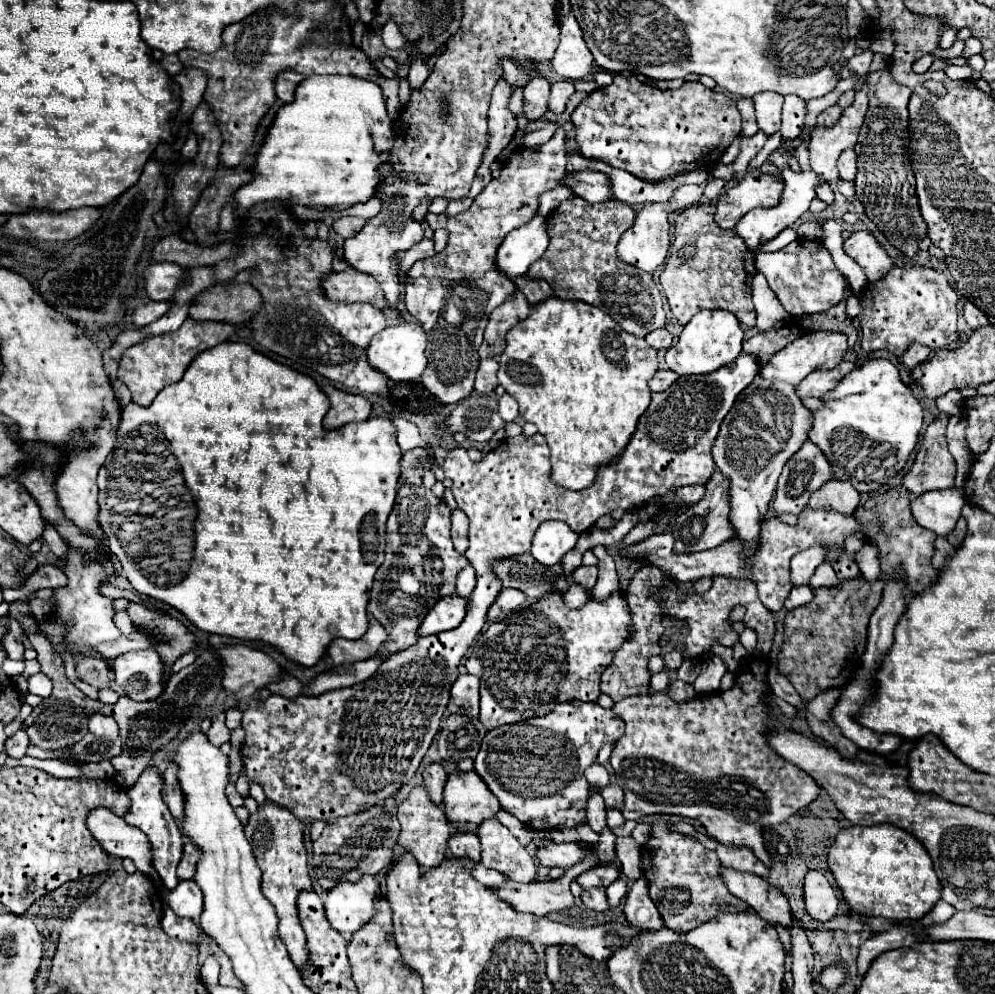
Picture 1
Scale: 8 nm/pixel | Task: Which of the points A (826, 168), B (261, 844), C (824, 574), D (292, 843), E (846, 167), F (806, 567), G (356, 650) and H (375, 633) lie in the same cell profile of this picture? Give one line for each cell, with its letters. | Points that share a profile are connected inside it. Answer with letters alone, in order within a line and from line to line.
A
B D
C
E
F
G H

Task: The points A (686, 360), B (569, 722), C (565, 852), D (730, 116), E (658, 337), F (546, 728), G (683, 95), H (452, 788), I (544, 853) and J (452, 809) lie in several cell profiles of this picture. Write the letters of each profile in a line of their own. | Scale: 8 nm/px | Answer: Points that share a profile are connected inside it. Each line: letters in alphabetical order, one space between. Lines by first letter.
A
B F
C I
D G
E
H J

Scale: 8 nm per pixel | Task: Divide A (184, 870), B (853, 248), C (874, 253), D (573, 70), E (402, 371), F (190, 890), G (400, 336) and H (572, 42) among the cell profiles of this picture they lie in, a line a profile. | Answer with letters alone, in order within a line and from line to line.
A
B C
D H
E G
F

